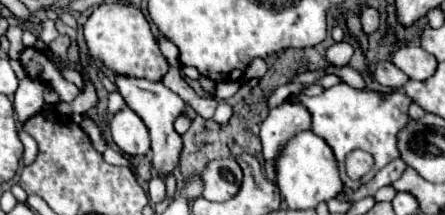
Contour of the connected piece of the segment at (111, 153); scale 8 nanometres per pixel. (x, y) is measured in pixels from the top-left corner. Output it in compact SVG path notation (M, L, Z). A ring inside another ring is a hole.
M107 147L106 151L103 153L103 157L105 161L110 164L128 167L131 170L134 169L133 165L125 155L121 155L121 153L113 150L111 147Z

